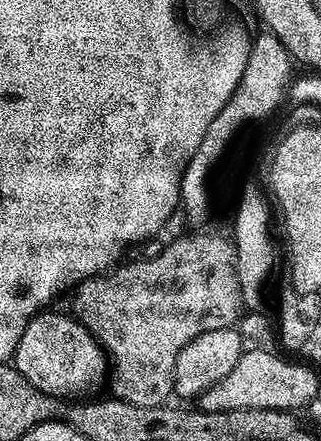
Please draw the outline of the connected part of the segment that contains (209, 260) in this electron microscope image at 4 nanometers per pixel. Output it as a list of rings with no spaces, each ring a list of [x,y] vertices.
[[[192,232],[189,238],[180,238],[177,242],[172,242],[157,258],[144,258],[141,262],[128,262],[117,264],[110,270],[92,275],[91,278],[85,278],[75,287],[76,295],[72,298],[71,313],[77,322],[88,328],[88,331],[95,336],[96,341],[104,348],[105,355],[110,359],[110,382],[112,378],[111,397],[121,398],[123,402],[130,404],[138,404],[139,406],[163,406],[173,397],[172,377],[174,376],[174,364],[178,360],[178,356],[182,352],[182,348],[186,348],[186,344],[190,344],[190,340],[194,340],[202,332],[207,330],[217,330],[218,328],[226,328],[227,326],[235,327],[242,317],[242,311],[245,309],[246,303],[244,295],[240,293],[240,277],[236,271],[238,264],[238,256],[236,255],[236,240],[231,233],[228,234],[200,234],[204,232]]]

